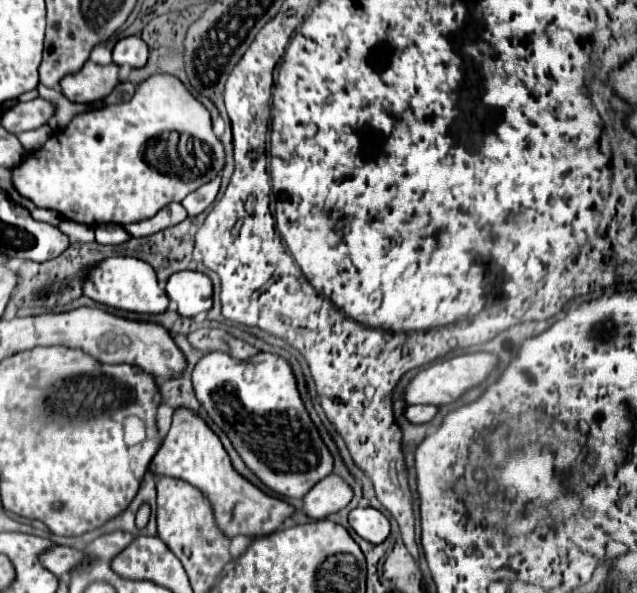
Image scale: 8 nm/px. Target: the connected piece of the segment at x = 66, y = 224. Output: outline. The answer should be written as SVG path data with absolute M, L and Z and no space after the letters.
M61 220L57 228L63 234L67 234L71 242L91 242L91 240L95 240L93 228L87 226L87 224L79 224L79 222L73 222L73 220Z

